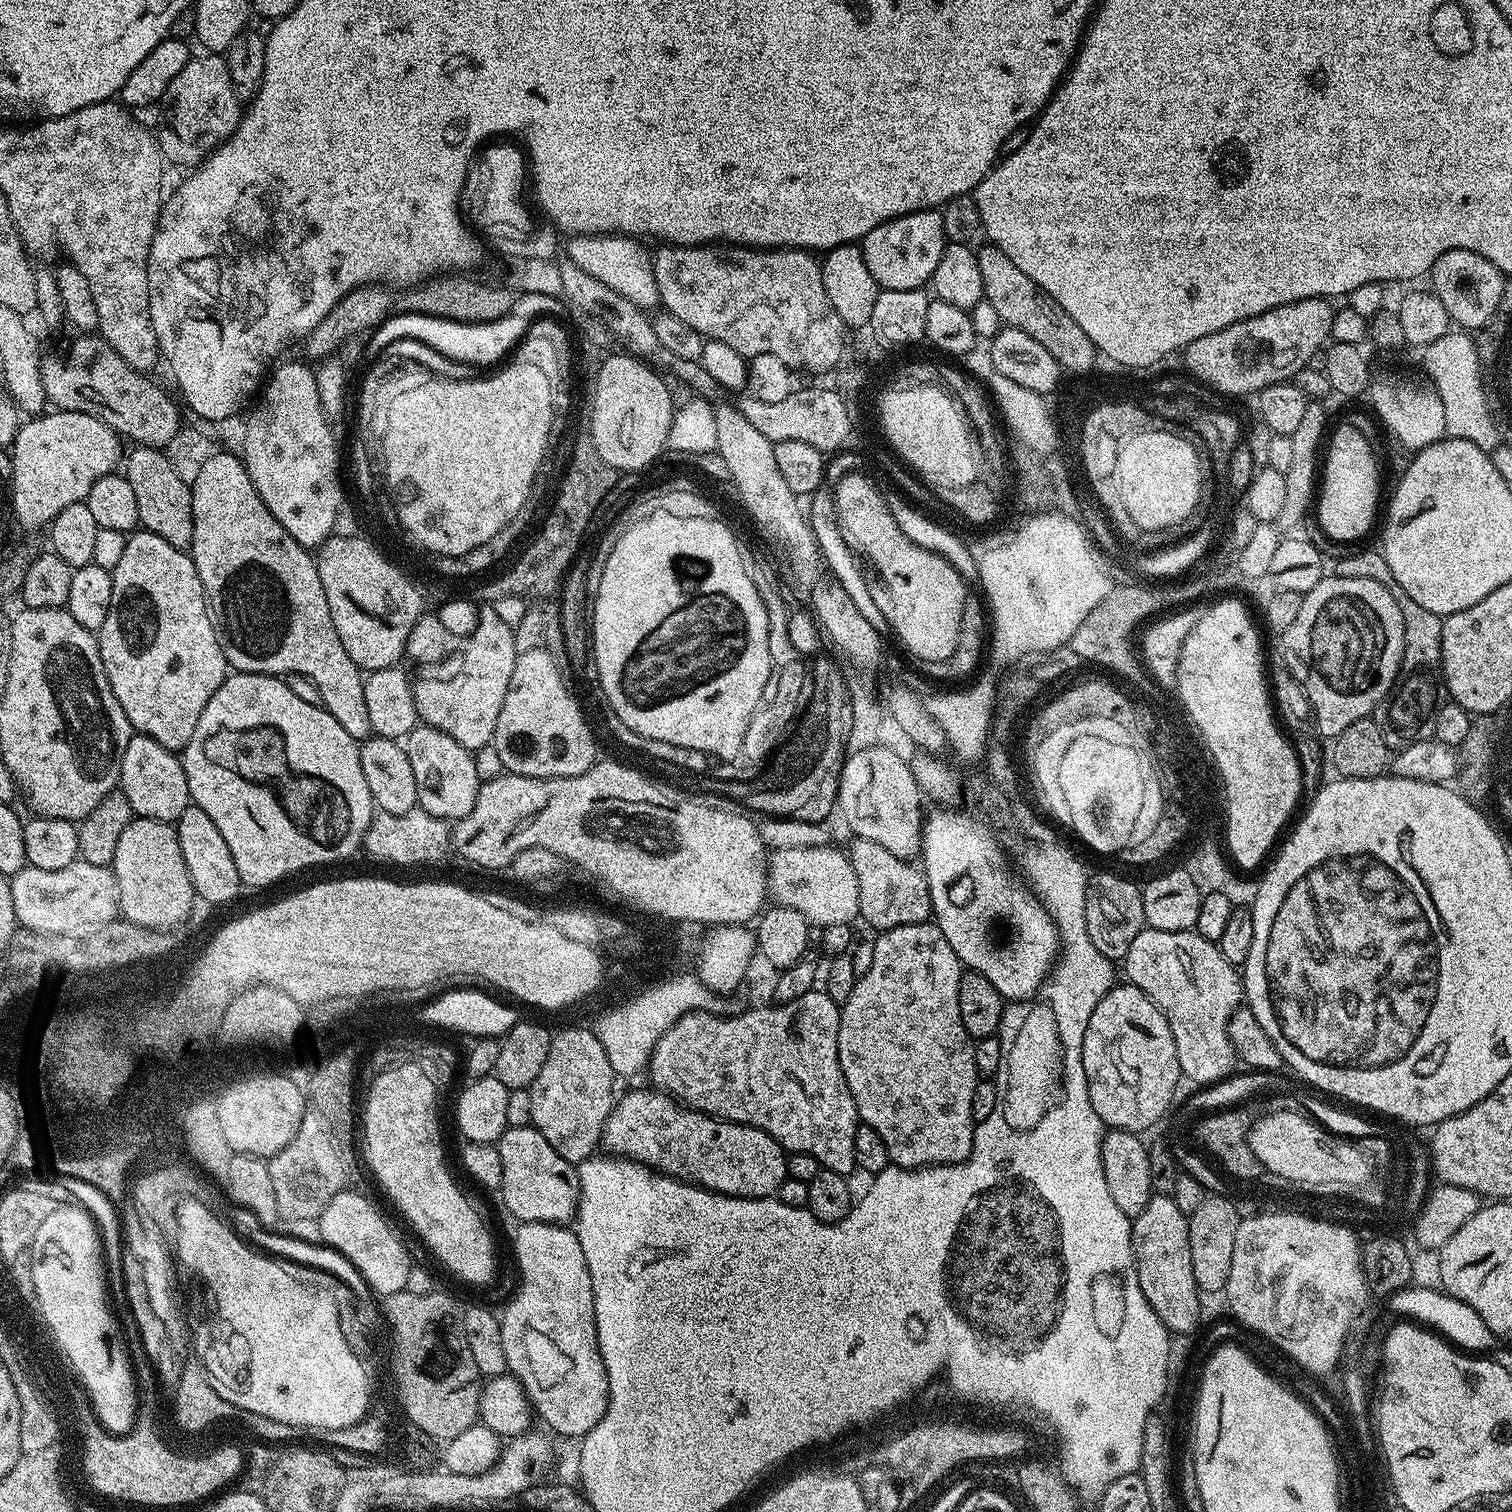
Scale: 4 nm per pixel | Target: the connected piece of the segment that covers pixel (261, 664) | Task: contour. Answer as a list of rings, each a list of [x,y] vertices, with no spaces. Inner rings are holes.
[[[216,450],[212,457],[206,457],[198,465],[195,472],[196,477],[191,477],[190,480],[192,513],[194,514],[194,538],[192,539],[190,555],[198,570],[198,578],[204,587],[204,598],[207,600],[212,614],[212,623],[216,625],[216,637],[229,665],[236,672],[261,672],[264,676],[279,676],[281,678],[290,674],[302,674],[306,678],[310,678],[310,682],[314,682],[314,686],[318,686],[322,707],[336,719],[338,726],[342,726],[342,730],[346,730],[346,734],[350,734],[350,738],[354,738],[358,742],[367,740],[373,735],[373,730],[363,694],[365,677],[362,675],[360,667],[350,658],[350,654],[346,654],[346,650],[338,638],[338,630],[334,630],[334,618],[330,618],[330,606],[326,602],[326,590],[322,590],[322,578],[318,578],[315,555],[294,538],[290,538],[290,534],[286,534],[282,522],[278,522],[278,518],[274,518],[274,514],[270,514],[270,510],[266,506],[266,502],[262,502],[254,482],[250,482],[250,474],[239,455],[227,450]]]

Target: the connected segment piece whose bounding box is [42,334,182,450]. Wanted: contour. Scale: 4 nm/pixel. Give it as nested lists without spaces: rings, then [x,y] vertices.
[[[80,334],[75,338],[77,340],[65,352],[56,352],[53,356],[45,355],[42,359],[42,386],[45,401],[53,409],[61,412],[90,414],[106,422],[106,426],[113,428],[116,435],[125,441],[133,440],[131,442],[133,445],[167,449],[168,443],[182,429],[180,412],[176,409],[175,402],[151,380],[153,378],[151,375],[134,370],[134,366],[129,366],[126,358],[120,357],[118,350],[114,350],[114,346],[107,344],[103,336]]]

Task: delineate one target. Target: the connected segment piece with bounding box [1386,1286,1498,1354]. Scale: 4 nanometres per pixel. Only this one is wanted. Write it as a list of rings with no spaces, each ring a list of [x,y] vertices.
[[[1409,1286],[1387,1297],[1386,1304],[1396,1318],[1427,1326],[1439,1333],[1449,1344],[1468,1354],[1484,1354],[1487,1353],[1484,1352],[1487,1348],[1492,1350],[1497,1347],[1496,1333],[1490,1330],[1490,1326],[1486,1326],[1486,1322],[1482,1322],[1482,1318],[1478,1318],[1478,1314],[1474,1314],[1474,1310],[1470,1310],[1470,1306],[1466,1306],[1466,1302],[1458,1302],[1458,1298],[1449,1296],[1447,1292],[1436,1286],[1433,1288],[1416,1287]]]

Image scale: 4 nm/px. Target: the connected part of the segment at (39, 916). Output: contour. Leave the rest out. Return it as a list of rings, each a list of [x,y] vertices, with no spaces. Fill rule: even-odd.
[[[76,859],[63,870],[38,870],[25,866],[10,877],[14,914],[16,923],[21,929],[38,935],[83,936],[84,928],[93,929],[97,925],[117,919],[116,879],[111,867],[90,866],[90,862]]]

